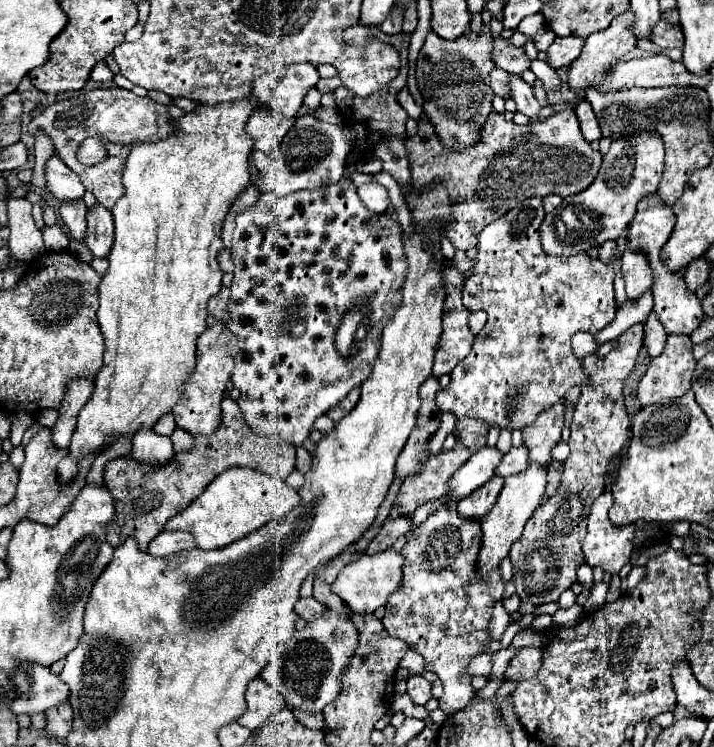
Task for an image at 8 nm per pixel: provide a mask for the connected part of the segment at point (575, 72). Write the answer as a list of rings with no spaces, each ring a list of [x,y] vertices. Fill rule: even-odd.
[[[625,13],[623,17],[617,17],[615,21],[611,21],[611,25],[609,25],[605,31],[597,31],[597,33],[593,33],[593,35],[589,35],[589,37],[585,39],[585,47],[583,47],[581,55],[579,55],[579,57],[571,63],[571,67],[569,67],[569,81],[567,81],[567,85],[569,85],[571,89],[585,89],[585,87],[595,87],[595,85],[599,85],[599,81],[603,81],[603,73],[605,73],[615,61],[619,61],[629,49],[635,47],[637,39],[635,39],[635,35],[633,35],[631,29],[629,29],[629,23],[631,23],[631,21],[633,21],[631,13]]]

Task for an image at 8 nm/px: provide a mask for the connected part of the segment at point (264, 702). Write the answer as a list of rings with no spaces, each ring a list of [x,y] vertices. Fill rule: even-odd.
[[[255,677],[247,685],[245,701],[247,711],[237,719],[237,723],[251,731],[255,731],[263,721],[267,721],[269,715],[277,713],[285,705],[283,697],[279,697],[279,693],[275,693],[275,689],[271,689],[271,685],[267,685],[261,677]]]

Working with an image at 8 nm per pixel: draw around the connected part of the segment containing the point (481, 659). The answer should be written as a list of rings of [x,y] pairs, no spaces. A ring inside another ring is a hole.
[[[481,653],[477,657],[473,657],[467,665],[467,673],[473,677],[473,675],[483,675],[483,677],[489,677],[491,673],[491,655],[487,653]]]

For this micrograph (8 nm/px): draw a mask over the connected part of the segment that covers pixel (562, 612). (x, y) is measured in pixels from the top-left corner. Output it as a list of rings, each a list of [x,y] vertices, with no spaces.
[[[573,605],[569,609],[559,609],[553,615],[553,621],[559,621],[559,625],[575,625],[575,621],[579,621],[579,617],[583,617],[583,607]]]

